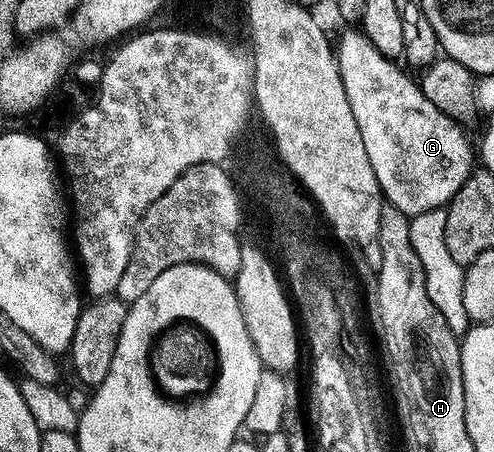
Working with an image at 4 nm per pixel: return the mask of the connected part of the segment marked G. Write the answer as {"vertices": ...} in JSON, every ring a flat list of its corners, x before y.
{"vertices":[[350,28,346,35,342,38,342,43,337,43,336,46,336,57,338,60,338,71,342,77,342,83,346,89,346,99,350,105,350,111,352,116,356,120,358,125,358,131,362,137,362,143,364,144,364,152,368,156,368,160,372,164,372,172,376,176,378,181,378,187,382,189,382,197,385,201,401,211,407,217,411,218,416,215,423,214,426,211,432,211,436,209,443,209,447,207,451,201,460,191,462,186,466,182,467,178,470,177,472,171,476,166,476,150,470,147,470,142,466,139,466,134,461,130,463,128,457,121,450,118,448,115,438,110,435,104,429,102,428,98,422,91,421,85,417,81,413,82,404,71,401,70,397,61,386,58,377,50,376,47,366,38,365,34,359,32,357,29]]}

